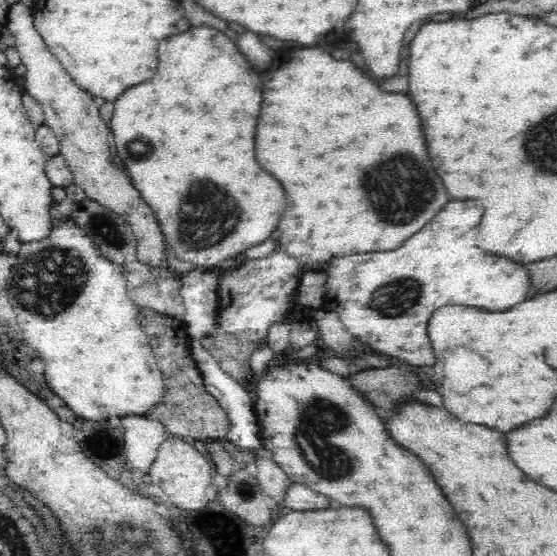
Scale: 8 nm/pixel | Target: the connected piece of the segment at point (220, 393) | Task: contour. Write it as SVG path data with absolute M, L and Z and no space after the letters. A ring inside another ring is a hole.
M188 335L189 353L195 359L200 375L203 377L204 389L219 403L219 407L226 413L229 422L229 440L235 446L247 448L247 450L260 450L261 437L260 426L253 408L251 391L233 380L213 358L208 350L203 348L198 340Z

